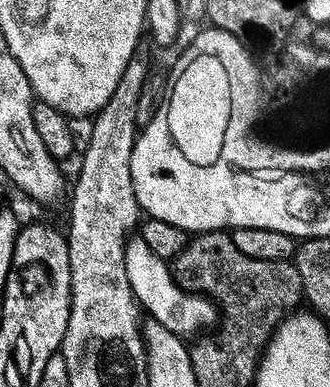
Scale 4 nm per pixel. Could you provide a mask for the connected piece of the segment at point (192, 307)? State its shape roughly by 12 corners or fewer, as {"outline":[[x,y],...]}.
{"outline":[[140,234],[125,271],[139,307],[178,337],[215,322],[217,307],[181,290]]}

